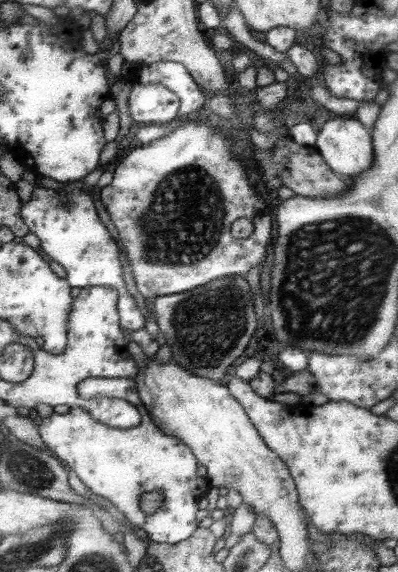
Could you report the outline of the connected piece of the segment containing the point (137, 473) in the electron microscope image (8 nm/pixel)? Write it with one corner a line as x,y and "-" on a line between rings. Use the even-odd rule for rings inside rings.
135,378
108,379
108,391
110,391
110,397
118,397
118,399
129,401
132,405
137,406
141,412
140,425
130,429
114,428
94,419
87,410
72,407
64,414
54,412
52,416
44,418
37,426
45,446
51,455
62,460
68,470
78,475
82,484
90,492
100,495
100,498
106,499
116,510
120,510
131,525
146,531
152,542
175,545
189,540
198,527
198,523
196,523
198,499
204,498
211,489
208,479
200,477
197,473
199,466
197,456
188,445
181,442
181,438
174,437
173,434
166,434
153,419
150,419
149,411
146,411
146,407
142,405
143,401
-
156,490
163,494
161,507
154,514
145,515
140,508
140,495

